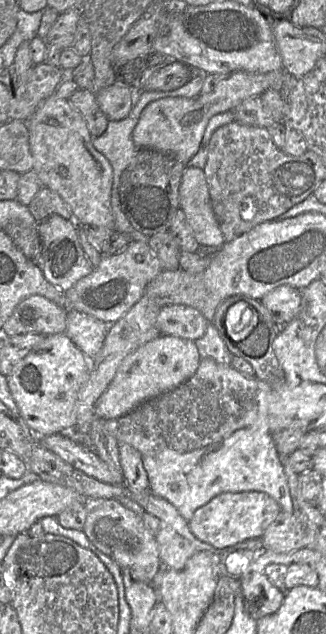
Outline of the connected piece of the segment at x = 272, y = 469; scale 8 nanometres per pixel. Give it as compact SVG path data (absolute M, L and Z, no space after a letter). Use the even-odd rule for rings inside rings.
M242 428L221 441L191 452L164 451L155 456L143 456L150 491L170 502L189 522L195 511L211 499L226 492L264 492L280 505L282 512L293 513L293 502L288 480L273 441L273 435L265 428Z

